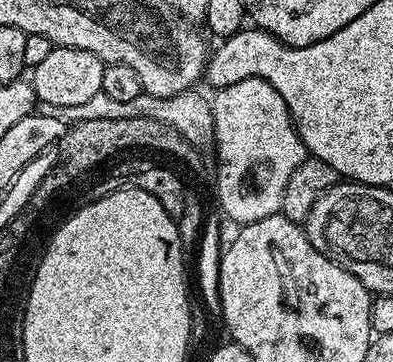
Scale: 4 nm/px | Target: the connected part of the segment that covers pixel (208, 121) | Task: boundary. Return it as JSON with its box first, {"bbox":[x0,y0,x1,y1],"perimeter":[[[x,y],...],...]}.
{"bbox":[33,89,215,149],"perimeter":[[[196,89],[180,91],[170,98],[158,98],[156,95],[143,91],[133,100],[127,102],[113,100],[103,91],[99,91],[81,105],[58,106],[37,100],[33,112],[42,115],[42,117],[55,118],[72,125],[78,124],[82,120],[118,120],[119,118],[145,117],[147,120],[162,121],[172,128],[178,129],[178,133],[182,133],[184,139],[194,148],[203,149],[206,146],[209,148],[215,142],[211,102],[207,96],[204,98],[196,92]]]}

